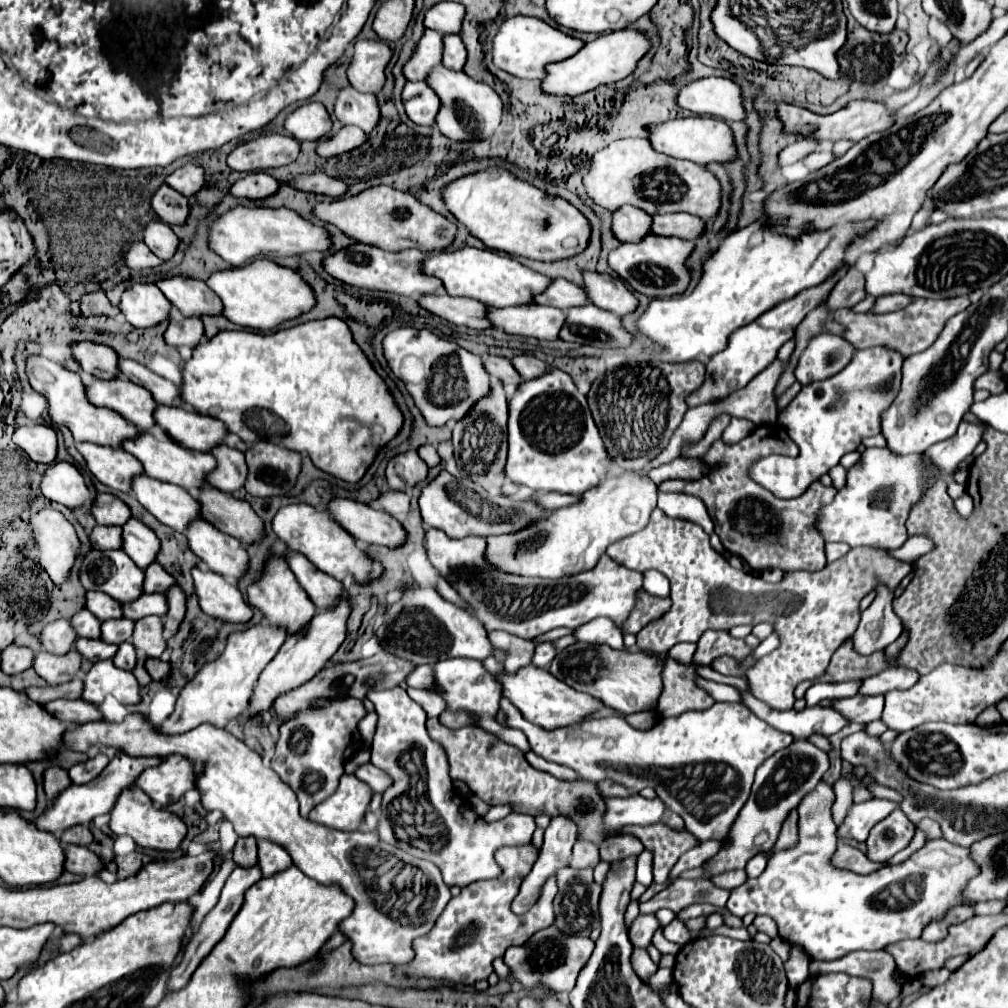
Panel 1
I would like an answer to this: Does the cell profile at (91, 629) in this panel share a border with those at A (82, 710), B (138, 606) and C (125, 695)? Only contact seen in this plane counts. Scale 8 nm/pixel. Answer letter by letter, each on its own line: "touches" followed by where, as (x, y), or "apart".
A: apart
B: apart
C: apart

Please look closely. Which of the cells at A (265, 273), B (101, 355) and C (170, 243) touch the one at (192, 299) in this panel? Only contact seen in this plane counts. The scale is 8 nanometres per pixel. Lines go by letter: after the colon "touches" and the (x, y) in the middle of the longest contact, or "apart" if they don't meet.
A: touches (217, 296)
B: apart
C: apart

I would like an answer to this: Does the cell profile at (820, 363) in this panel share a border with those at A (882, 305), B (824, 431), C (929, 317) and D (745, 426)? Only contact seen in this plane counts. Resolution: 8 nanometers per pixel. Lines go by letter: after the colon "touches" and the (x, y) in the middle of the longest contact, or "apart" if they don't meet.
A: apart
B: touches (833, 375)
C: touches (849, 341)
D: apart

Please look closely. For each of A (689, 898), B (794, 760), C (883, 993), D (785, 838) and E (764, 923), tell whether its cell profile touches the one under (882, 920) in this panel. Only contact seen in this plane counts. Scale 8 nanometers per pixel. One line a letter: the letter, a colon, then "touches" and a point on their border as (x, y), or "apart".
A: touches (728, 897)
B: touches (807, 794)
C: touches (847, 953)
D: touches (796, 834)
E: touches (773, 920)

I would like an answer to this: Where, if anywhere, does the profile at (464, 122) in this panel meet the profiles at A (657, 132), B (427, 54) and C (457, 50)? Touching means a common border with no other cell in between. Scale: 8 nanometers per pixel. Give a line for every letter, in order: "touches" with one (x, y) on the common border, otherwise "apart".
A: apart
B: touches (432, 70)
C: touches (452, 68)

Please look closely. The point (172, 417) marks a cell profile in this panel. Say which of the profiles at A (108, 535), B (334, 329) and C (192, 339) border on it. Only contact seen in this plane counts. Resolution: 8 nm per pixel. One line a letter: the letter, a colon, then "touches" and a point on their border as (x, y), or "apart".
A: apart
B: touches (216, 418)
C: apart

